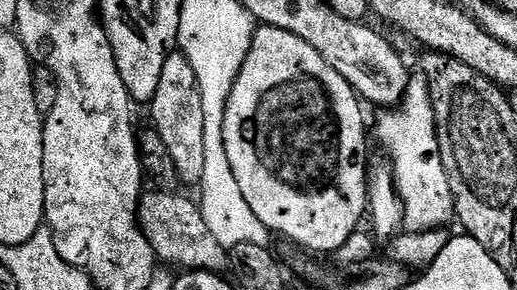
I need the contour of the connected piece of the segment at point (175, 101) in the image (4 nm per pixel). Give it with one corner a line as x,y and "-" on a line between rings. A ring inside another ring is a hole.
181,51
171,53
160,75
160,87
149,102
148,109
154,116
153,128
168,147
176,163
179,182
197,186
204,175
204,107
200,107
200,87
196,83
196,71

